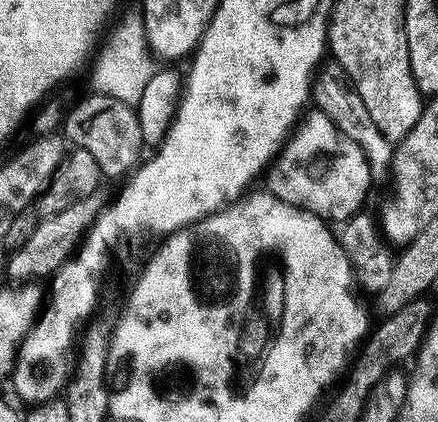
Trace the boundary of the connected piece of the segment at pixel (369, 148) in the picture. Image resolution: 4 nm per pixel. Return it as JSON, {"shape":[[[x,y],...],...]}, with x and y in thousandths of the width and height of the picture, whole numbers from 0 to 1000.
{"shape":[[[742,147],[719,171],[708,209],[708,244],[719,261],[753,277],[753,287],[763,287],[763,296],[772,296],[772,306],[781,315],[790,315],[790,325],[799,325],[799,334],[808,334],[808,344],[817,344],[817,353],[826,353],[852,431],[863,438],[872,431],[879,436],[890,419],[897,341],[888,339],[884,325],[870,315],[863,296],[854,296],[854,284],[845,280],[845,268],[836,261],[836,246],[826,242],[820,220],[808,213],[797,180],[785,175],[774,149]]]}

